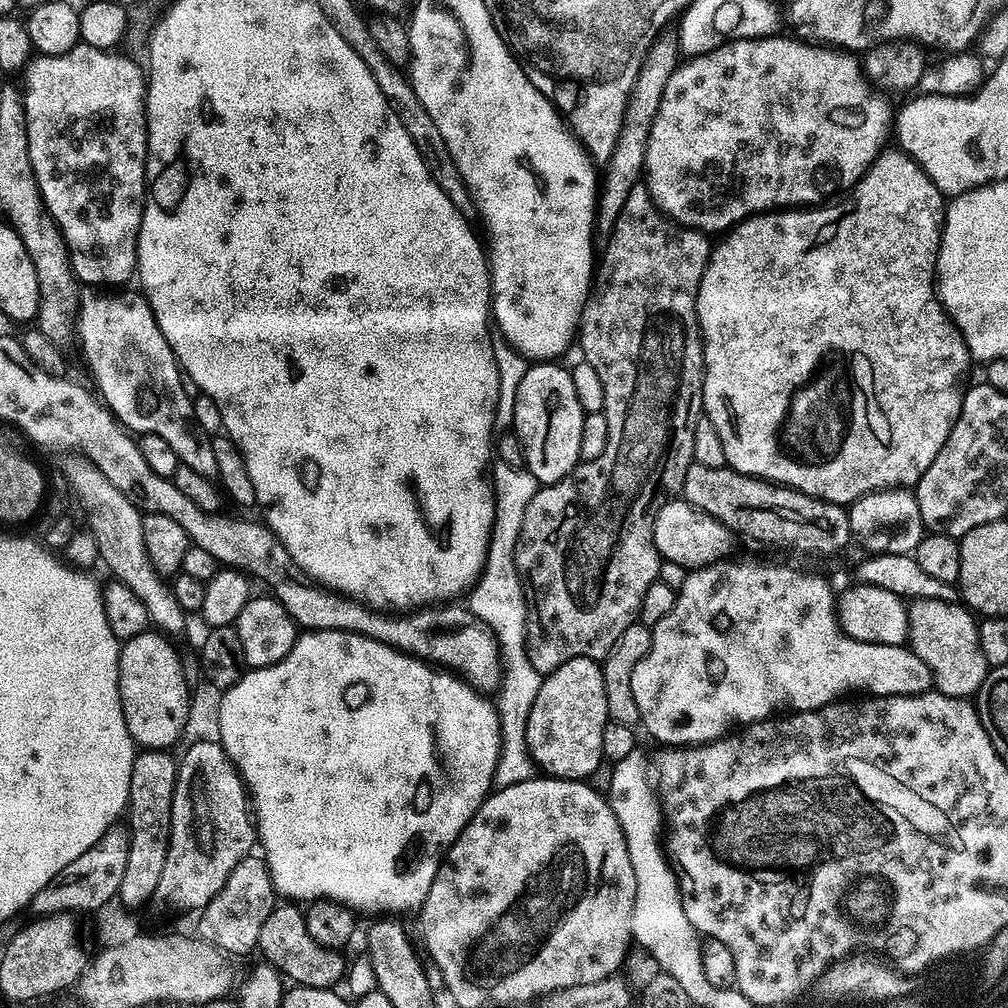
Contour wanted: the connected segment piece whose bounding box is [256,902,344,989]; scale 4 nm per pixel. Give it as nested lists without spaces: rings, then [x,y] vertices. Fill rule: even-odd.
[[[280,902],[276,909],[266,918],[262,926],[262,934],[258,934],[256,947],[259,955],[269,960],[271,967],[287,978],[293,985],[302,988],[331,988],[344,976],[344,960],[339,951],[326,946],[318,946],[314,938],[310,938],[310,930],[306,930],[304,912],[295,903]]]

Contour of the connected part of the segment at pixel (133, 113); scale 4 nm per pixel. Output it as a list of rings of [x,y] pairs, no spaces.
[[[83,42],[75,44],[69,52],[61,56],[42,56],[37,55],[29,60],[28,67],[22,73],[22,95],[24,98],[24,113],[26,114],[26,130],[28,131],[28,141],[30,142],[30,162],[34,166],[34,174],[36,181],[40,187],[40,193],[44,199],[44,205],[48,208],[48,213],[54,218],[54,222],[60,227],[60,232],[64,235],[64,241],[68,243],[68,253],[72,259],[72,268],[76,271],[76,279],[84,286],[96,286],[92,284],[120,284],[116,286],[124,286],[128,279],[133,279],[136,270],[136,239],[140,233],[140,223],[142,222],[142,214],[144,213],[144,198],[146,195],[146,177],[148,174],[148,118],[146,115],[146,72],[143,67],[140,68],[134,61],[119,56],[121,53],[116,50],[105,50],[103,48],[95,48],[94,46],[86,46]]]

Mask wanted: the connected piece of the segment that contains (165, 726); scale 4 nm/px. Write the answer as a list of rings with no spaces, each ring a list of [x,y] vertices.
[[[149,630],[138,634],[134,638],[123,641],[120,646],[120,661],[118,662],[118,690],[120,691],[120,701],[122,702],[122,714],[126,718],[126,730],[130,730],[132,743],[144,750],[168,750],[173,746],[172,743],[184,732],[184,727],[188,724],[188,695],[190,689],[187,686],[186,678],[183,674],[183,662],[181,653],[176,653],[176,648],[171,644],[167,635],[161,634],[156,630]]]

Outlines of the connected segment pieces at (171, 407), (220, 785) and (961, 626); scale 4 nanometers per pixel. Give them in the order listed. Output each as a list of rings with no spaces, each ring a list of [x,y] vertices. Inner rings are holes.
[[[84,290],[80,293],[80,314],[77,317],[77,337],[79,344],[82,344],[82,352],[84,358],[94,376],[94,380],[100,390],[99,395],[108,410],[112,412],[113,416],[131,433],[137,435],[144,435],[146,433],[153,433],[155,436],[161,437],[168,446],[173,447],[174,454],[179,458],[180,463],[190,467],[197,474],[206,477],[209,480],[215,479],[217,474],[217,467],[215,465],[215,455],[212,442],[212,436],[202,430],[202,426],[198,423],[198,418],[195,417],[193,397],[186,394],[186,390],[182,387],[181,368],[176,361],[176,356],[170,350],[169,343],[162,335],[162,330],[159,329],[157,319],[154,318],[153,311],[150,310],[148,300],[145,299],[143,293],[133,290],[133,292],[124,292],[128,290],[120,290],[118,294],[104,294],[102,296],[95,296],[95,291]]]
[[[215,739],[212,740],[200,740],[197,744],[192,744],[184,752],[184,760],[182,756],[182,763],[176,769],[176,785],[174,786],[174,802],[172,803],[172,829],[170,830],[170,842],[168,843],[168,849],[166,850],[166,863],[162,865],[162,878],[158,878],[158,890],[154,890],[150,904],[151,907],[156,907],[160,912],[193,912],[193,914],[199,913],[205,906],[211,902],[214,898],[214,894],[218,894],[218,890],[222,890],[222,886],[226,886],[226,878],[230,878],[230,870],[234,870],[234,866],[238,866],[238,862],[242,862],[242,858],[246,858],[257,847],[258,837],[256,835],[256,826],[254,823],[253,813],[250,811],[250,797],[247,788],[244,787],[244,779],[238,774],[238,770],[228,760],[227,754],[224,752],[224,747],[219,744]]]
[[[922,597],[913,599],[907,605],[908,639],[914,654],[926,662],[926,666],[932,671],[935,691],[947,696],[975,697],[980,691],[982,682],[988,673],[988,663],[982,654],[982,646],[978,646],[978,620],[975,615],[963,603],[951,604],[948,601],[935,600],[934,598]]]

